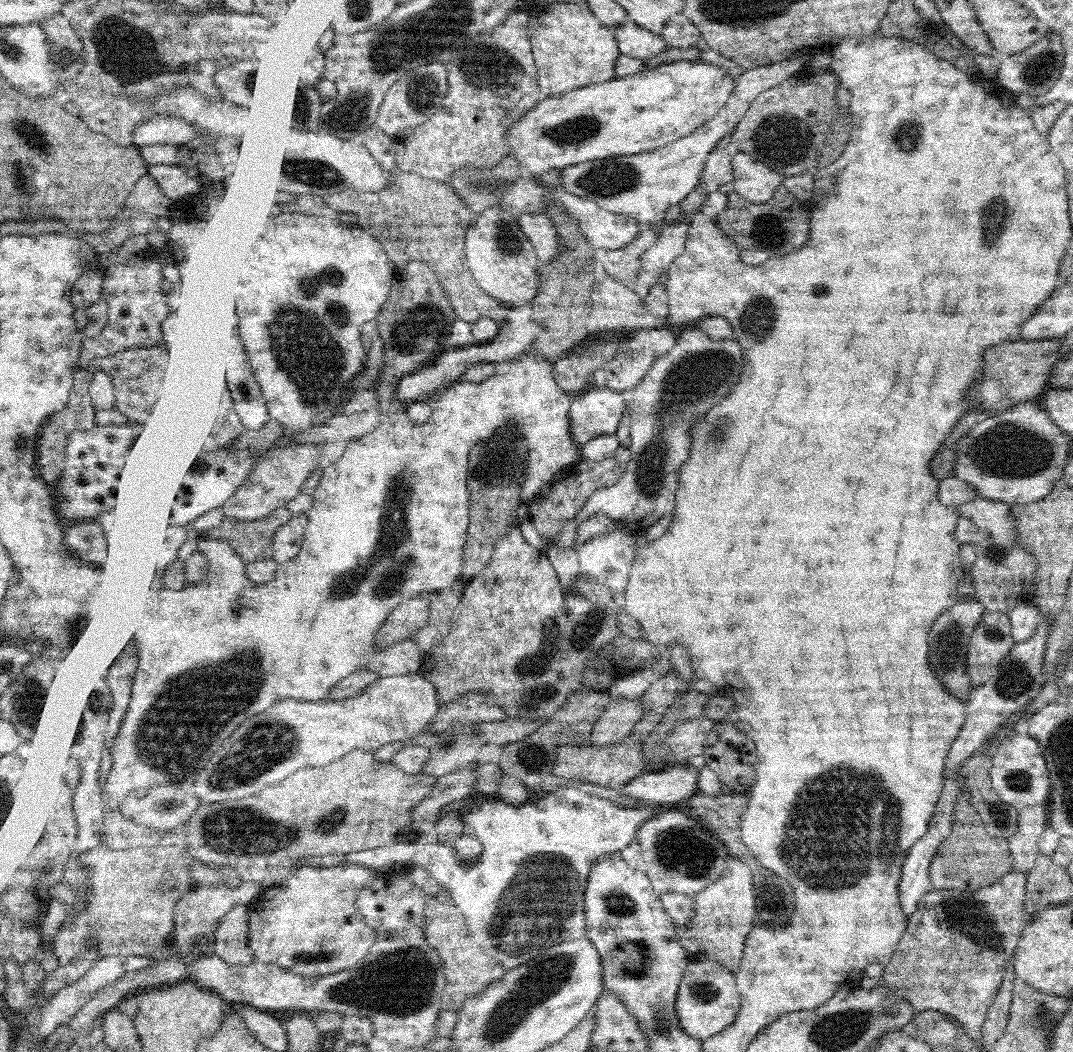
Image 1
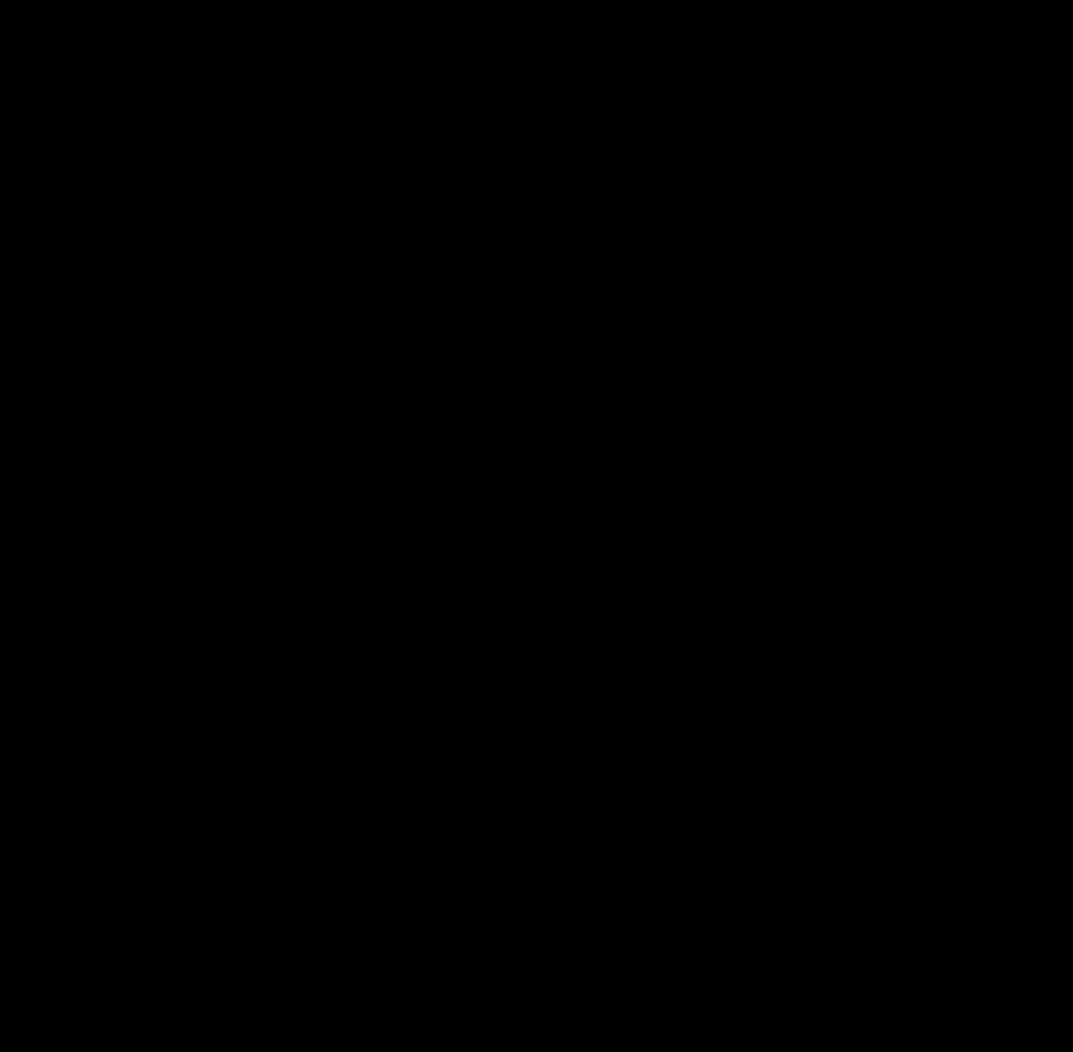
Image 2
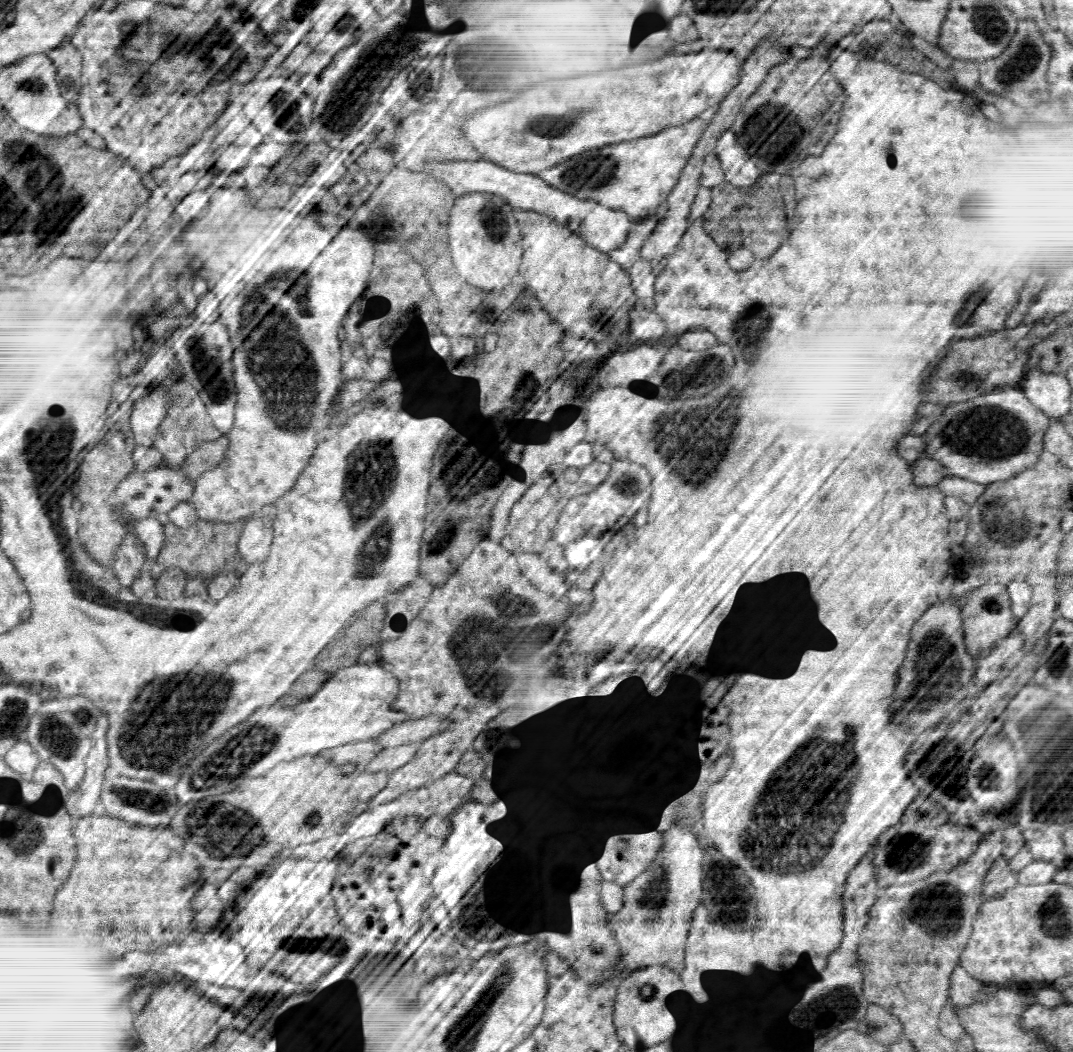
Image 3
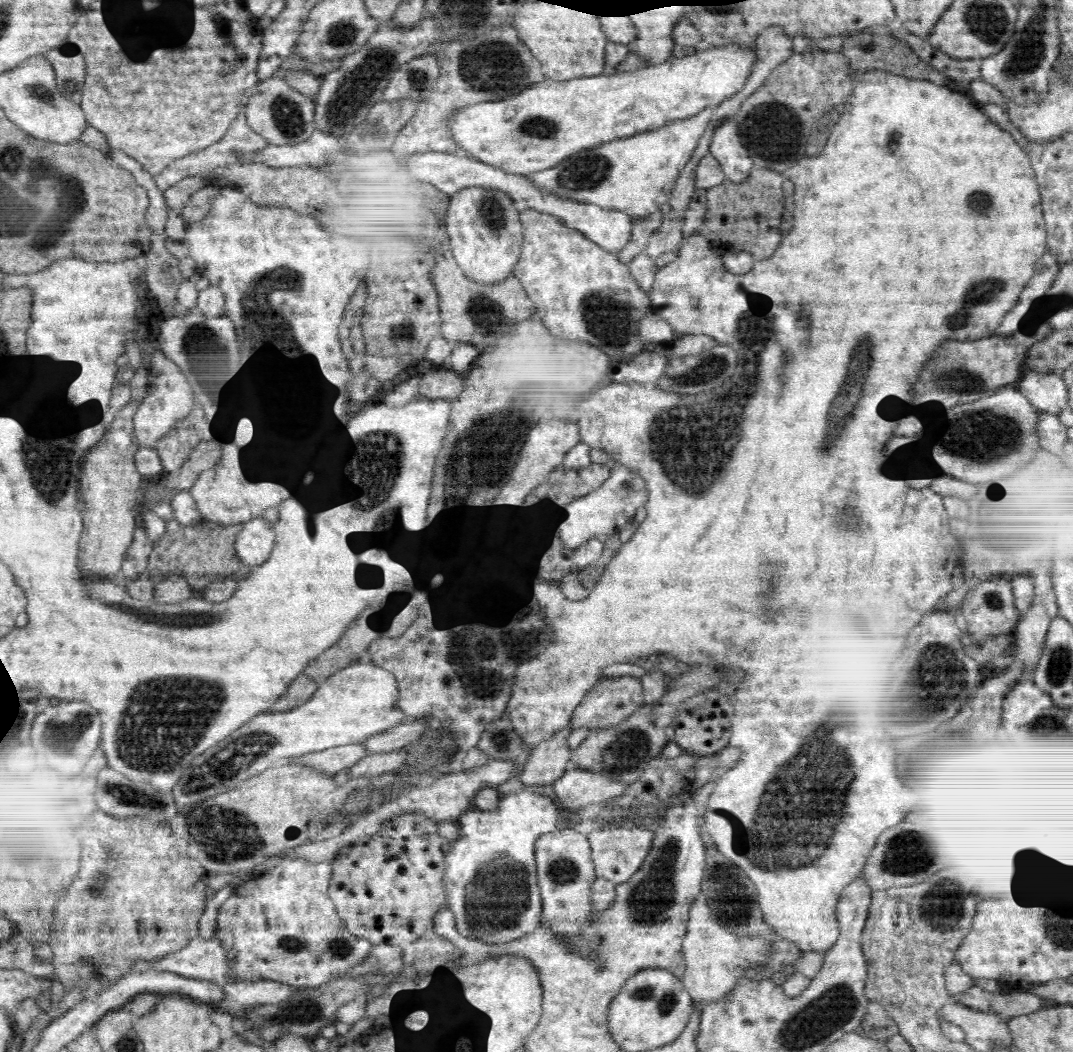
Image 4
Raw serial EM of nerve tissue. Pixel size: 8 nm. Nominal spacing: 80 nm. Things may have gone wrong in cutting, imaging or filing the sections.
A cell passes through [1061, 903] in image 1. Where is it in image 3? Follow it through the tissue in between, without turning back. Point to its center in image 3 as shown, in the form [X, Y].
[1002, 876]

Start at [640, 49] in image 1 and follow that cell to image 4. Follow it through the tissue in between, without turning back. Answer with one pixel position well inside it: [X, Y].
[618, 24]

